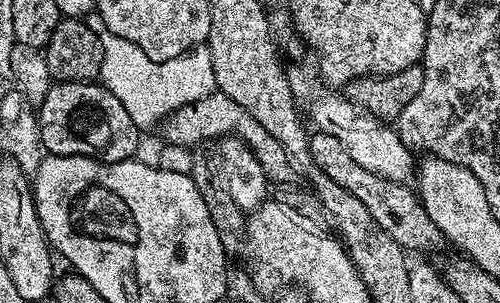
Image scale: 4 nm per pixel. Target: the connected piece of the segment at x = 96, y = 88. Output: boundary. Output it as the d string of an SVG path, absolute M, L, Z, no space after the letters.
M53 81L46 100L38 107L40 144L48 154L82 156L98 162L127 162L140 146L142 131L126 116L122 100L99 81Z

